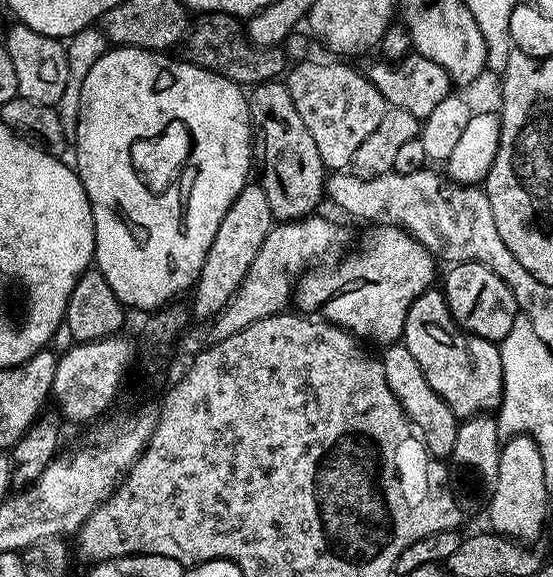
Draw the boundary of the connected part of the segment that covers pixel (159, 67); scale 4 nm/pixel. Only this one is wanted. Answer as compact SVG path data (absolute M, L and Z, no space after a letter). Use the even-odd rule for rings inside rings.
M109 47L91 67L90 74L86 76L85 84L82 86L80 121L77 124L77 138L74 149L76 149L74 167L76 173L80 175L80 180L84 183L84 189L88 195L88 201L92 207L92 217L94 218L94 234L96 235L94 264L95 267L100 269L100 273L106 278L106 282L110 282L110 290L114 290L114 294L119 298L121 304L129 309L141 308L144 314L163 308L169 301L183 297L189 291L190 282L194 282L198 278L198 274L202 270L202 262L206 262L206 248L210 246L210 242L214 242L214 234L218 234L218 225L222 223L222 216L226 214L226 210L230 210L234 198L238 198L238 194L250 180L250 176L244 168L253 167L254 164L254 133L251 119L246 118L245 89L210 70L197 69L196 65L188 63L187 59L175 60L172 54L151 52L148 48ZM171 120L181 120L188 127L192 140L190 139L186 163L180 169L180 177L176 179L176 183L171 184L169 188L163 189L157 194L140 180L137 165L134 163L132 143L139 136L157 135L156 137L159 137L161 135L160 128L166 127Z

